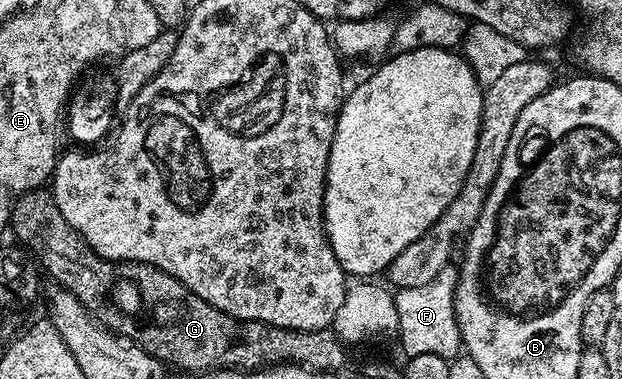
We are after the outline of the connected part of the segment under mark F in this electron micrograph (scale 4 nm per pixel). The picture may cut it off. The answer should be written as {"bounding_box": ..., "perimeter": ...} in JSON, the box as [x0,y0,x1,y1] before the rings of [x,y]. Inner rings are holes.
{"bounding_box":[395,264,462,359],"perimeter":[[[450,264],[427,284],[407,286],[396,291],[398,324],[395,334],[401,337],[401,346],[406,350],[406,355],[423,356],[423,352],[431,352],[435,356],[451,359],[462,353],[461,329],[455,310],[458,277],[458,267]]]}

